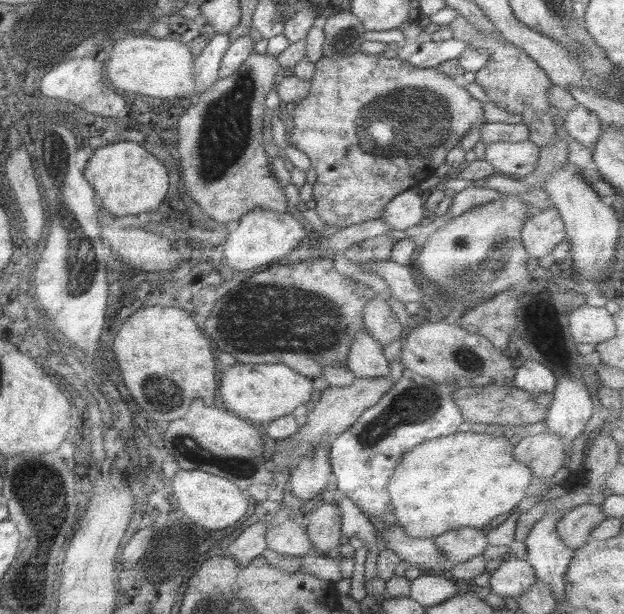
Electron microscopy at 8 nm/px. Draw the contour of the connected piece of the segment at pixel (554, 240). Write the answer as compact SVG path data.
M551 205L547 209L532 211L520 231L520 240L526 255L539 259L564 239L564 229L558 211Z

